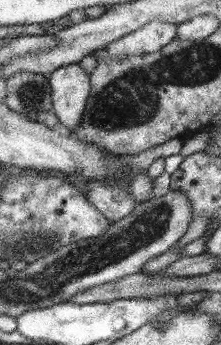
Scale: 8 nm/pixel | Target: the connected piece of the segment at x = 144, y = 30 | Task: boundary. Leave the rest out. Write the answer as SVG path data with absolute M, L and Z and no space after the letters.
M154 21L137 29L133 34L125 35L116 42L109 43L101 50L93 52L98 61L104 61L111 57L124 55L146 55L159 52L164 46L168 46L177 37L178 25L176 23L162 23Z

